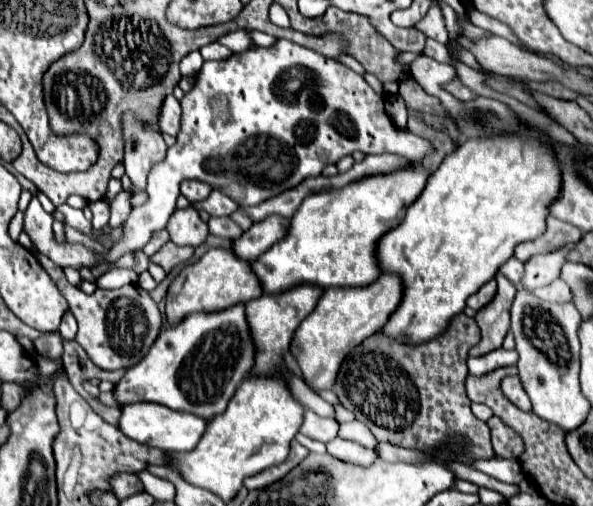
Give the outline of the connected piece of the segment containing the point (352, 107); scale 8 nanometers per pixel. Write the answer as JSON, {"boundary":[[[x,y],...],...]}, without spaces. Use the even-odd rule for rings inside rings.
{"boundary":[[[277,39],[273,47],[253,45],[247,51],[233,53],[227,59],[207,61],[201,67],[193,89],[185,93],[185,97],[181,99],[181,109],[183,115],[181,115],[181,129],[177,135],[177,143],[167,149],[163,161],[151,167],[147,179],[149,201],[141,207],[133,207],[129,219],[125,221],[123,239],[115,241],[109,253],[105,255],[97,255],[87,247],[75,243],[59,245],[55,243],[53,229],[49,227],[49,213],[41,207],[39,199],[33,197],[25,211],[25,231],[29,233],[31,241],[37,245],[39,253],[51,257],[51,261],[55,261],[61,267],[69,265],[79,269],[81,265],[91,267],[99,259],[115,261],[133,249],[145,247],[151,233],[163,229],[167,219],[175,211],[175,201],[179,197],[179,185],[183,179],[205,181],[213,189],[219,189],[221,193],[231,197],[239,207],[247,207],[279,195],[281,191],[299,185],[299,181],[307,177],[319,175],[325,163],[337,163],[341,157],[351,155],[353,151],[399,153],[415,161],[423,161],[427,153],[435,151],[429,139],[395,129],[389,115],[385,113],[383,97],[377,95],[361,75],[357,75],[355,71],[351,71],[347,65],[343,65],[333,57],[325,57],[309,47],[303,47],[287,39]]]}

